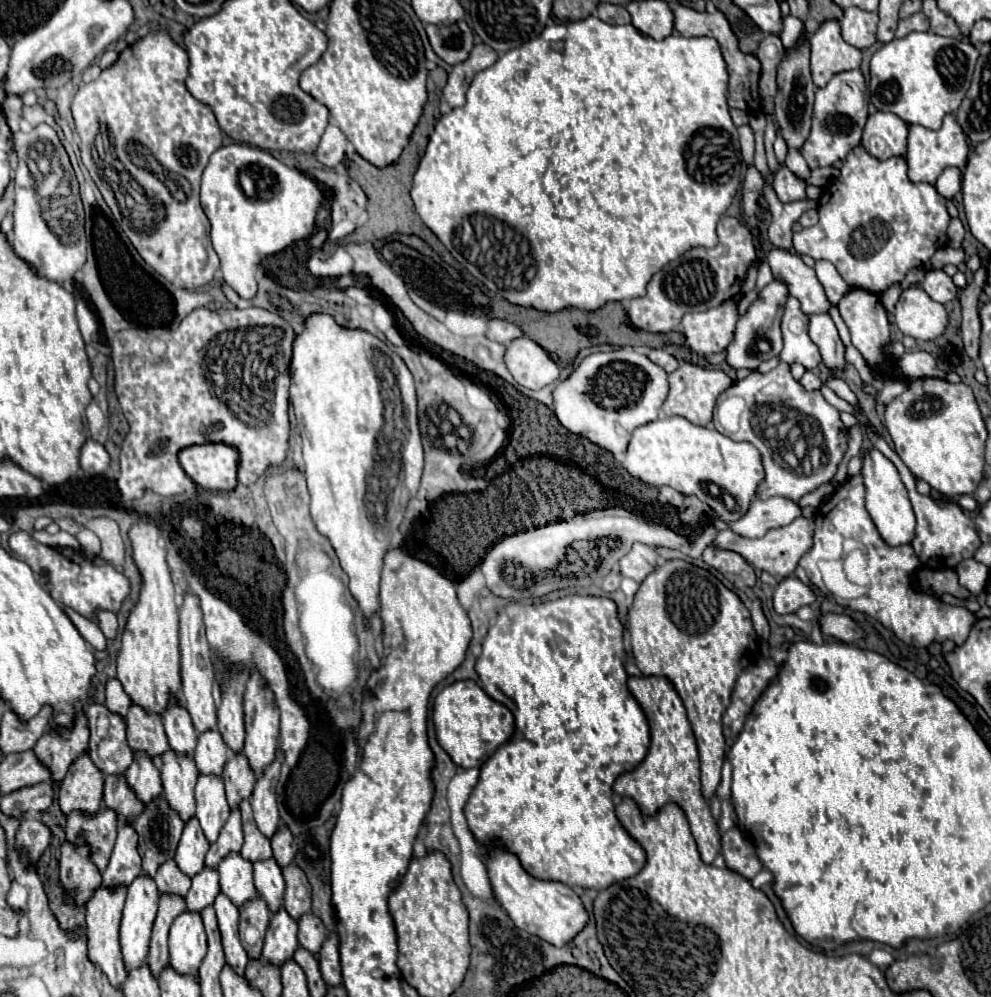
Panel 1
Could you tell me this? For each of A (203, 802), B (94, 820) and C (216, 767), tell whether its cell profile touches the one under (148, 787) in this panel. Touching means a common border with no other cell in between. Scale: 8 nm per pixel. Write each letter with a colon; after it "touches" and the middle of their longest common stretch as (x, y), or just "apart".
A: apart
B: apart
C: apart

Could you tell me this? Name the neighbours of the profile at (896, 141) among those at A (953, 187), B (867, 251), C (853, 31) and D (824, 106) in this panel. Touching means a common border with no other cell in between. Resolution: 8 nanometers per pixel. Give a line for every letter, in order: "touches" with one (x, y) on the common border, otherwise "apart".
A: apart
B: touches (879, 158)
C: apart
D: touches (863, 128)

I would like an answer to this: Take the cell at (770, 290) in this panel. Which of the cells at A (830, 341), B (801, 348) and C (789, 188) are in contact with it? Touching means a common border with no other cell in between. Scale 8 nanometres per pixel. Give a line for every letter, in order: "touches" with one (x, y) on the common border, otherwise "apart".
A: apart
B: touches (780, 326)
C: apart

